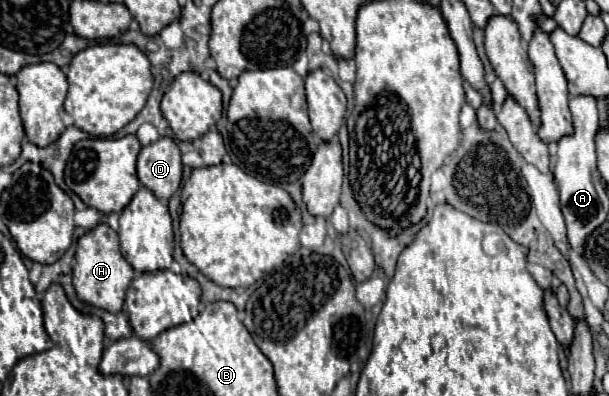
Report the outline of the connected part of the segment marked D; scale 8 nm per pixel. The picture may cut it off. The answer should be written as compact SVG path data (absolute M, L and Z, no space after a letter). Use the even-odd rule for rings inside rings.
M161 137L143 147L137 157L137 175L141 185L161 201L167 201L179 189L181 171L181 151L169 137Z

